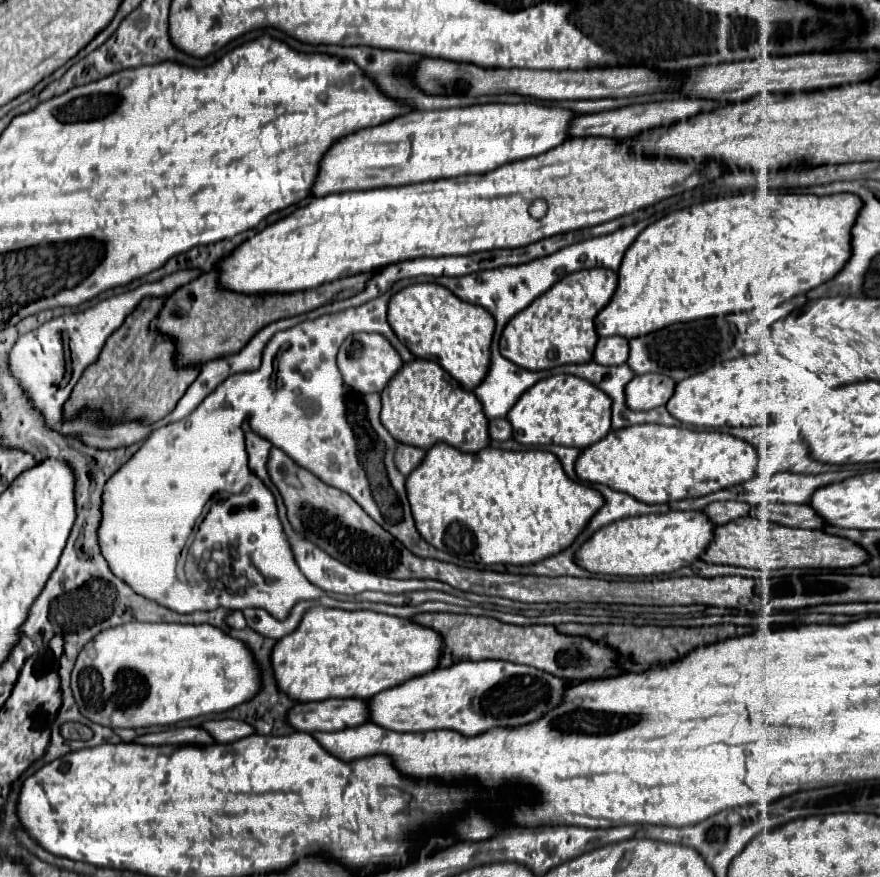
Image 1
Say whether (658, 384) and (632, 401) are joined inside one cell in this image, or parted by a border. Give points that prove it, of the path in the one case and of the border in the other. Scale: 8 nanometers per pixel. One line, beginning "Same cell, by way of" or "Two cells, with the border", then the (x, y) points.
Same cell, by way of (656, 395)

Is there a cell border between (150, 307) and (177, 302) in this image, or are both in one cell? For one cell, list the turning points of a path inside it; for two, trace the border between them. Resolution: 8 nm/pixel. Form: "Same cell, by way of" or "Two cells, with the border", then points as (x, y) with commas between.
Two cells, with the border (167, 296), (166, 303), (164, 303), (160, 314), (152, 321), (152, 327), (157, 329), (157, 332), (168, 334), (175, 339), (176, 358)

